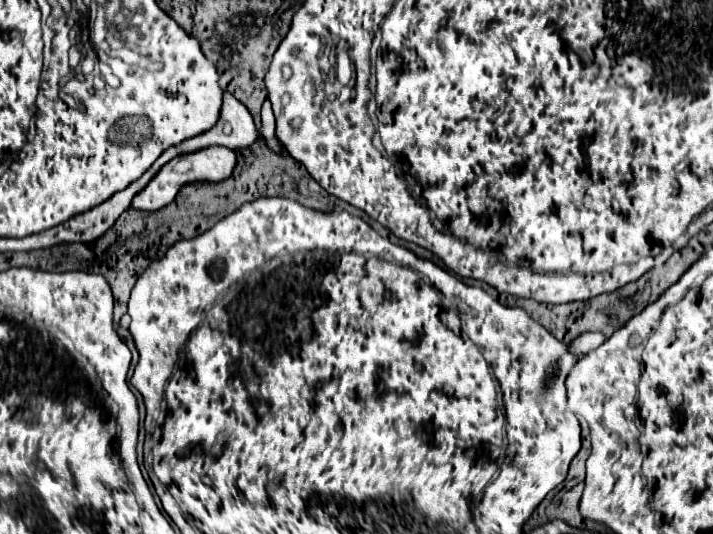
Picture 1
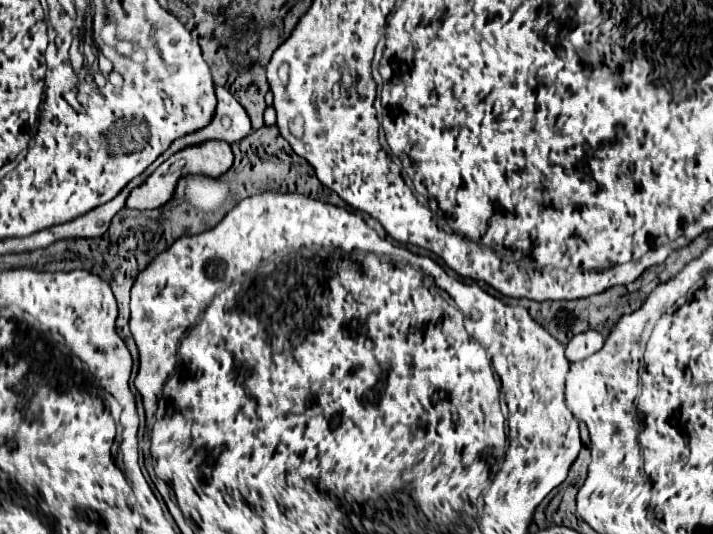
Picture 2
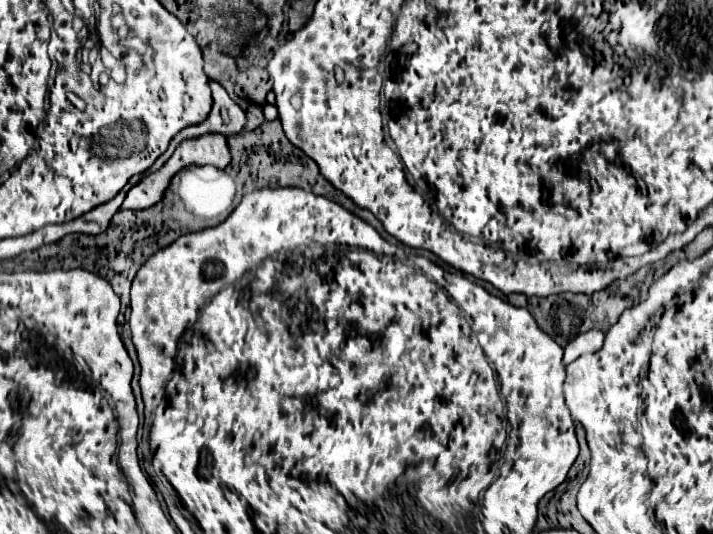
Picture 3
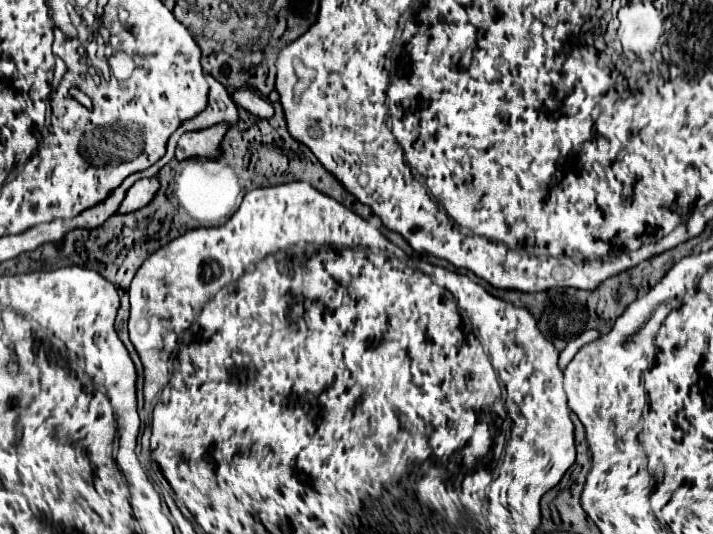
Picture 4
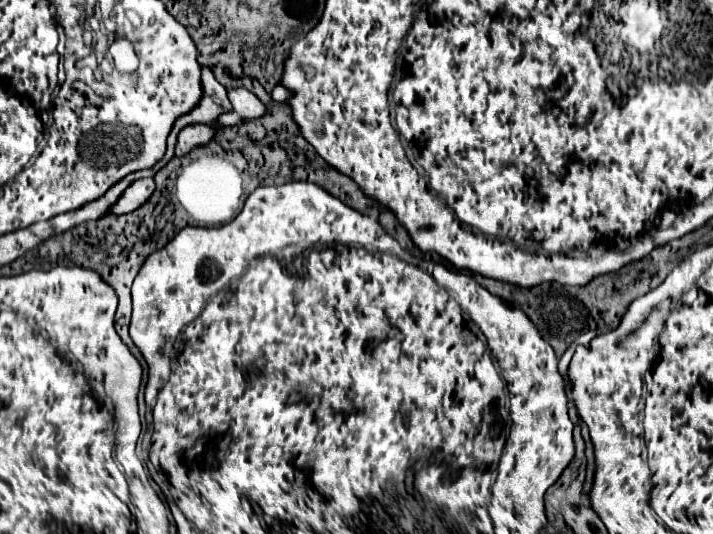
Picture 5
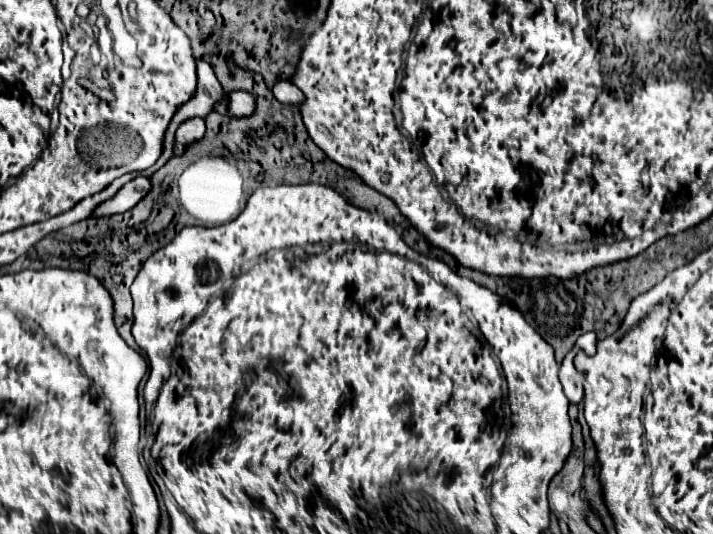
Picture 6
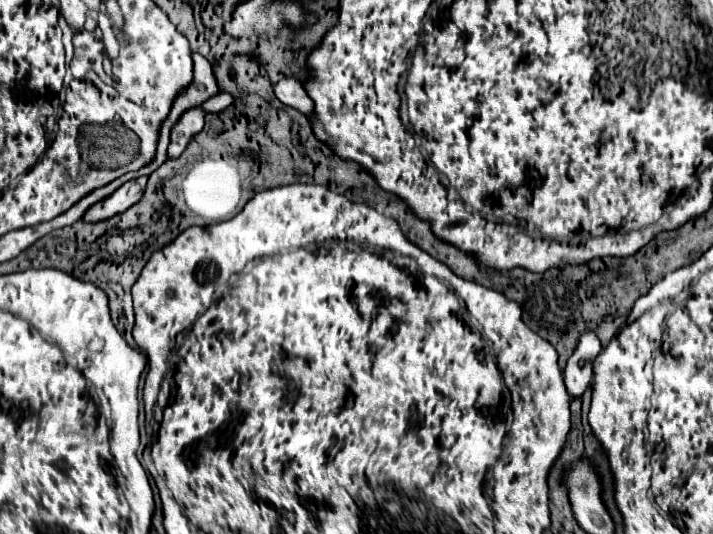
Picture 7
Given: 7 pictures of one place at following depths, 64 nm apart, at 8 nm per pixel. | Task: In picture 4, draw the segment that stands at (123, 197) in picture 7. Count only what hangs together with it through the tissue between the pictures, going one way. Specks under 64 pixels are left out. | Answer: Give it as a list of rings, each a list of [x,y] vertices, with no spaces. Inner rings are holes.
[[[148,178],[138,180],[138,182],[126,192],[126,198],[124,198],[124,202],[120,204],[120,208],[118,208],[118,214],[128,214],[128,212],[134,212],[134,210],[138,210],[138,208],[144,208],[146,204],[152,202],[152,198],[156,196],[158,190],[160,190],[160,186],[148,186]]]

